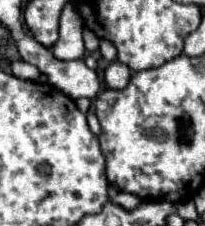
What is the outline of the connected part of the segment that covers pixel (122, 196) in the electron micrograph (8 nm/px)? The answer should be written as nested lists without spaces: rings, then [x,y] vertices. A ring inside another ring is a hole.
[[[119,192],[113,200],[111,200],[113,204],[119,204],[121,208],[127,208],[127,210],[133,210],[133,208],[137,208],[139,206],[139,198],[137,196],[133,196],[133,194],[125,194],[125,192]]]

